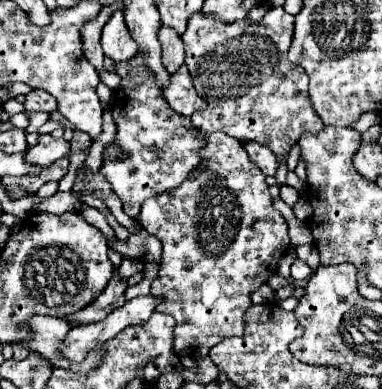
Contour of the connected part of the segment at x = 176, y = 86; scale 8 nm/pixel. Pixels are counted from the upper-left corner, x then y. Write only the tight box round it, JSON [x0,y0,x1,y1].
[163,65,205,115]

